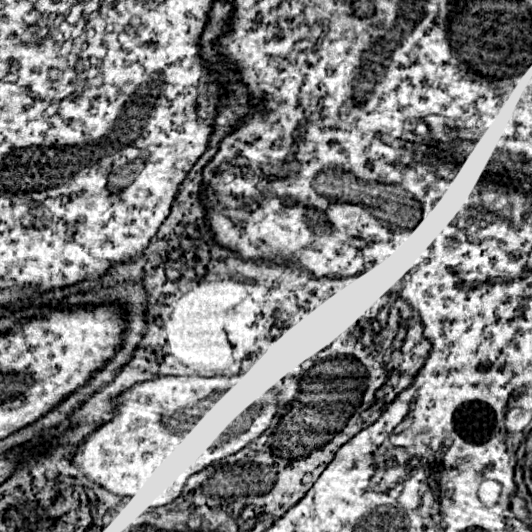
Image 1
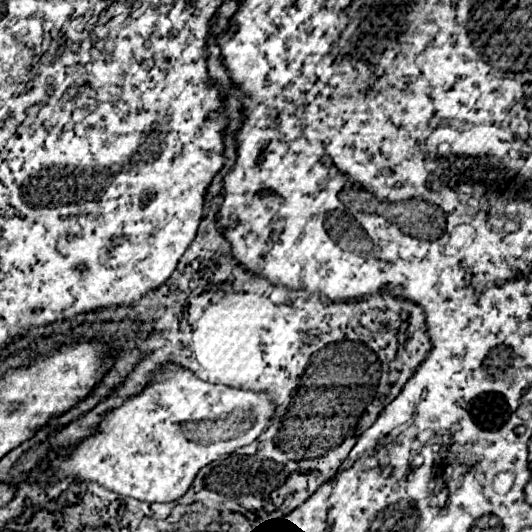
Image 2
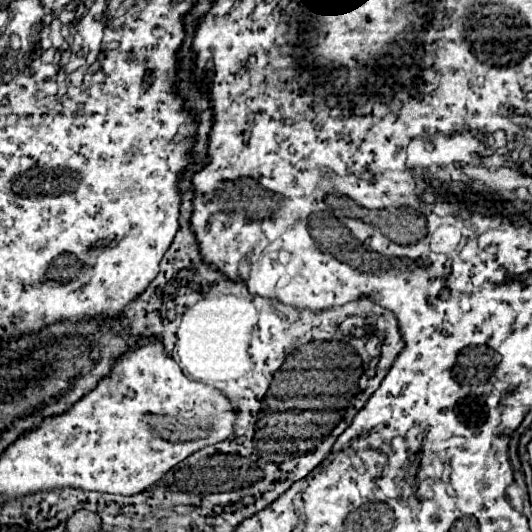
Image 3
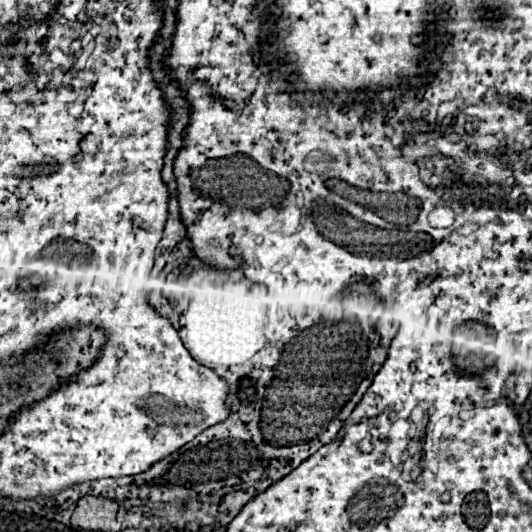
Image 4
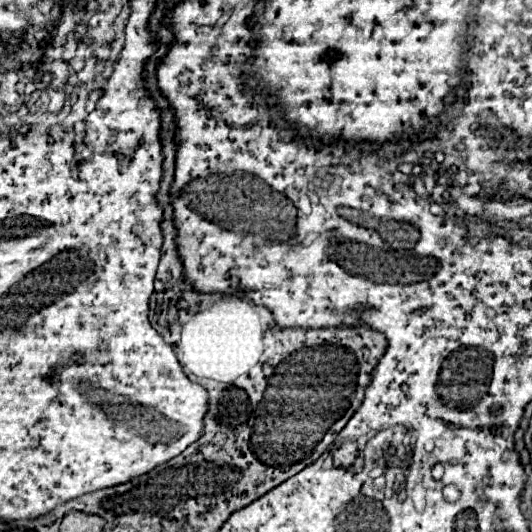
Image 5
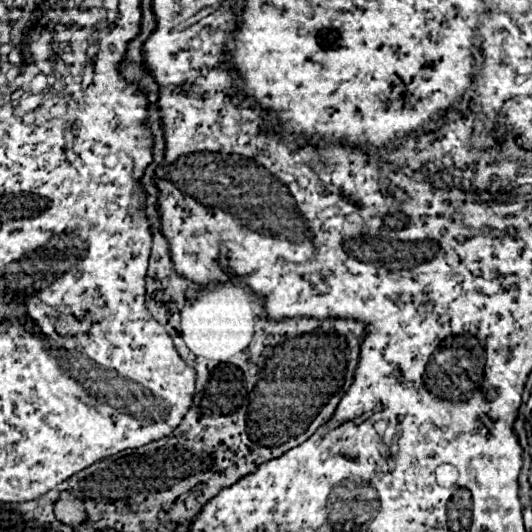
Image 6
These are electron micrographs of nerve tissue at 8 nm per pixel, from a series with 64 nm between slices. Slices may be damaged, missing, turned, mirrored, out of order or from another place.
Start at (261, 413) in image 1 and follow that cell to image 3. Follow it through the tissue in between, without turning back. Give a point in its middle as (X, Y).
(147, 417)

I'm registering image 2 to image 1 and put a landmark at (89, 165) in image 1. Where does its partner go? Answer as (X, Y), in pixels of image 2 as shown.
(118, 180)

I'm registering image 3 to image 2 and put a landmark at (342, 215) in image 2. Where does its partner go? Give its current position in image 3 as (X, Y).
(325, 215)

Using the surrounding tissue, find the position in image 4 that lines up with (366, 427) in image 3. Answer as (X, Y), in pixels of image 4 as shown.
(375, 407)

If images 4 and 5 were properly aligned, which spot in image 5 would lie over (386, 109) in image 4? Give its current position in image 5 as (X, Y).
(392, 131)

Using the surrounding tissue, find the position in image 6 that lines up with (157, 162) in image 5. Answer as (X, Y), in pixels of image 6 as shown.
(155, 142)

